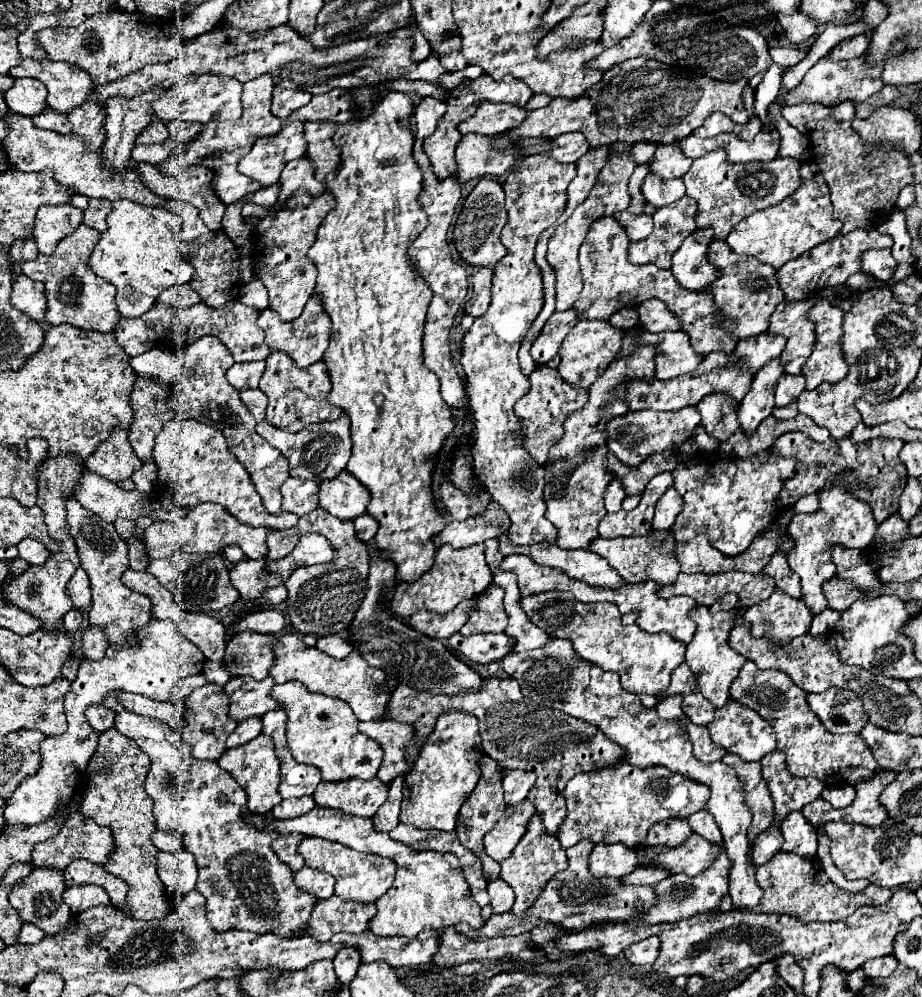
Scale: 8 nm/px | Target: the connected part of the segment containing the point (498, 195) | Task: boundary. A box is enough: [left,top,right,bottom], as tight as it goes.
[454,177,506,267]

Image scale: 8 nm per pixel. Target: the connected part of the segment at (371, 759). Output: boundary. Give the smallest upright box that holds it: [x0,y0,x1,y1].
[270,681,382,781]

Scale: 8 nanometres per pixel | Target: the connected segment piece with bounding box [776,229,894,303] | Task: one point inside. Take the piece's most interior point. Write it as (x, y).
(829, 264)

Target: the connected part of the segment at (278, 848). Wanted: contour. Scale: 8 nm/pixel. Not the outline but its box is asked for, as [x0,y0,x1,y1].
[272,833,306,871]

